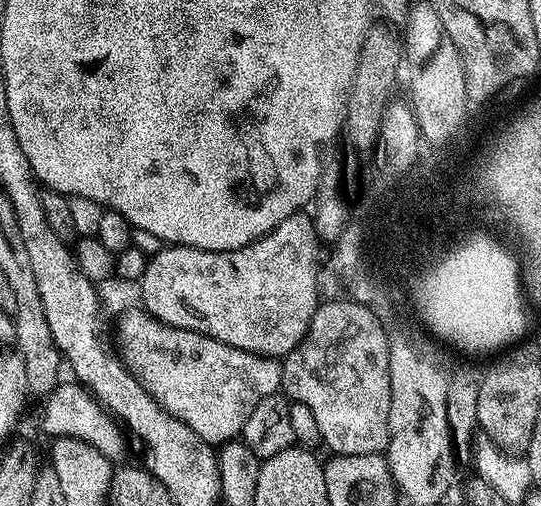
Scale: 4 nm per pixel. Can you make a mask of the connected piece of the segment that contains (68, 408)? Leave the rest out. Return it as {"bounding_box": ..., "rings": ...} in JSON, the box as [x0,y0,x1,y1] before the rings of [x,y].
{"bounding_box":[43,382,127,461],"rings":[[[60,382],[55,392],[46,396],[43,407],[43,431],[55,439],[85,441],[97,449],[106,459],[118,461],[127,451],[127,439],[123,436],[120,420],[115,417],[82,383]]]}

